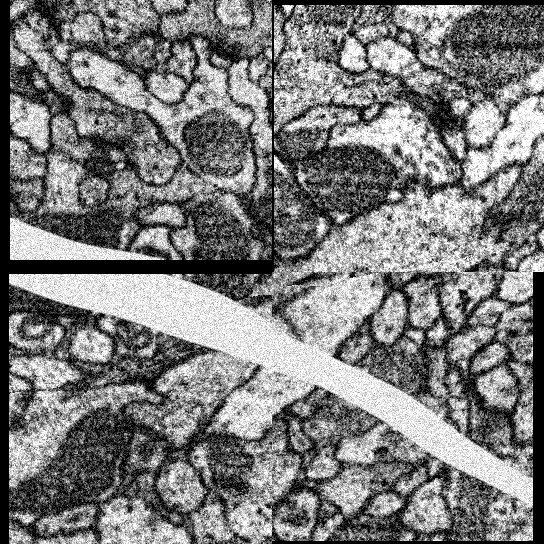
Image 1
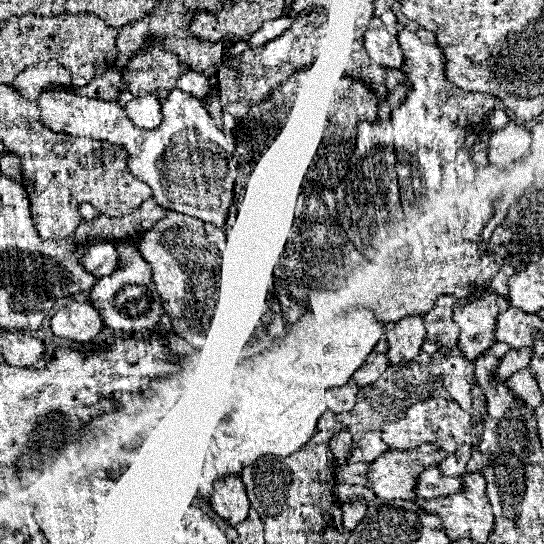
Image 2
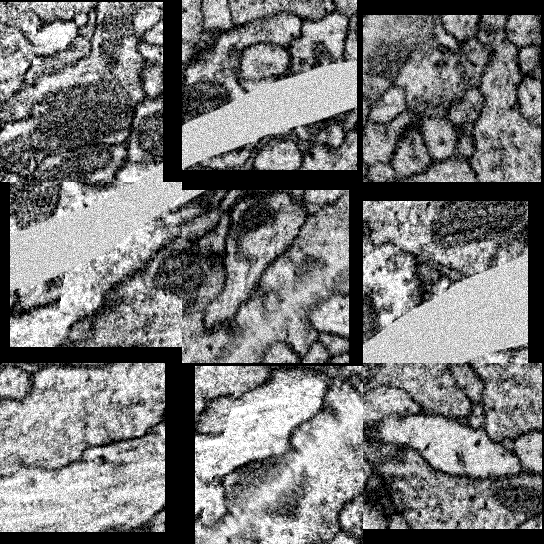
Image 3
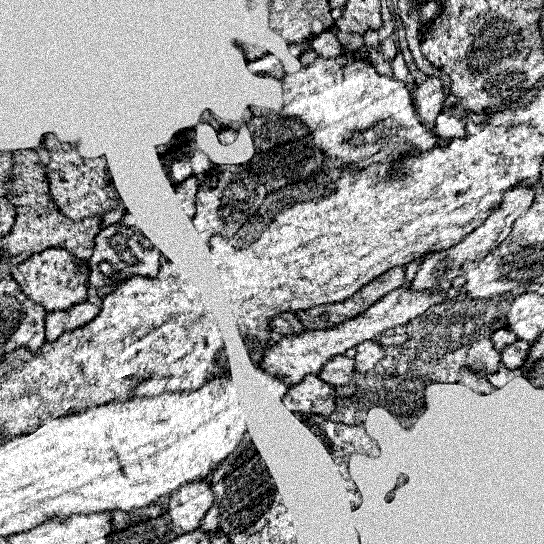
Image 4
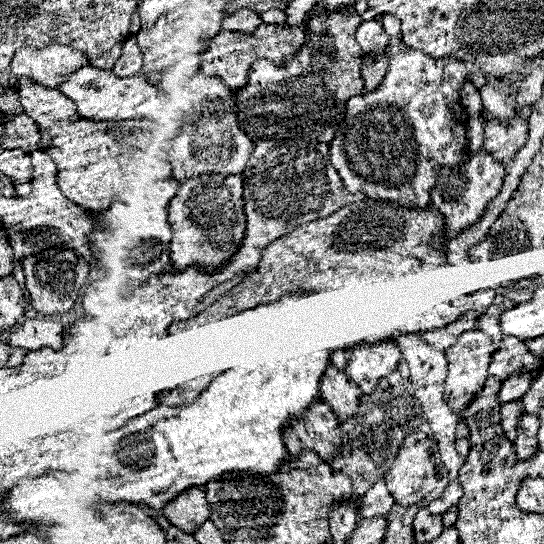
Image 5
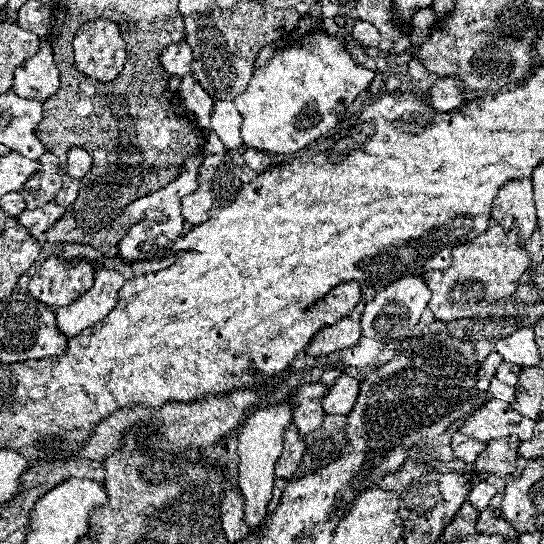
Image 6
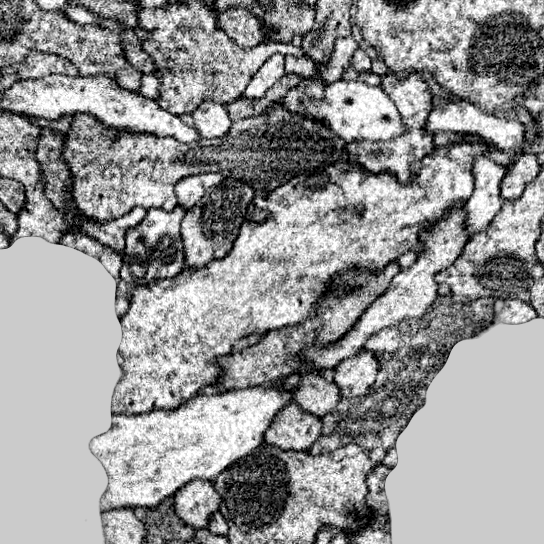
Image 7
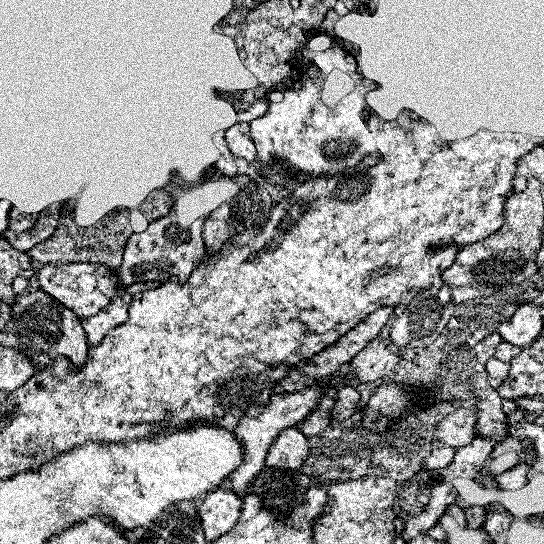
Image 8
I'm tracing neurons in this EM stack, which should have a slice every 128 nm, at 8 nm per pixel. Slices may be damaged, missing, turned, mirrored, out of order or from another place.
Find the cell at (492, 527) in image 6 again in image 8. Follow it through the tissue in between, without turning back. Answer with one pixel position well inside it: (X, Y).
(477, 516)

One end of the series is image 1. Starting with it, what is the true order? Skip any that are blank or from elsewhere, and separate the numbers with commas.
1, 2, 5, 3, 7, 4, 8, 6

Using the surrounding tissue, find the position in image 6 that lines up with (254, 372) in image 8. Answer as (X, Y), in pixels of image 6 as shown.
(260, 353)

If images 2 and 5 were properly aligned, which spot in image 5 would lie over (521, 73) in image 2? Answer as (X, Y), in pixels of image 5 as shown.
(487, 32)

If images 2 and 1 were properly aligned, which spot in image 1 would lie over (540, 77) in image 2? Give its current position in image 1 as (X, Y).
(511, 69)

